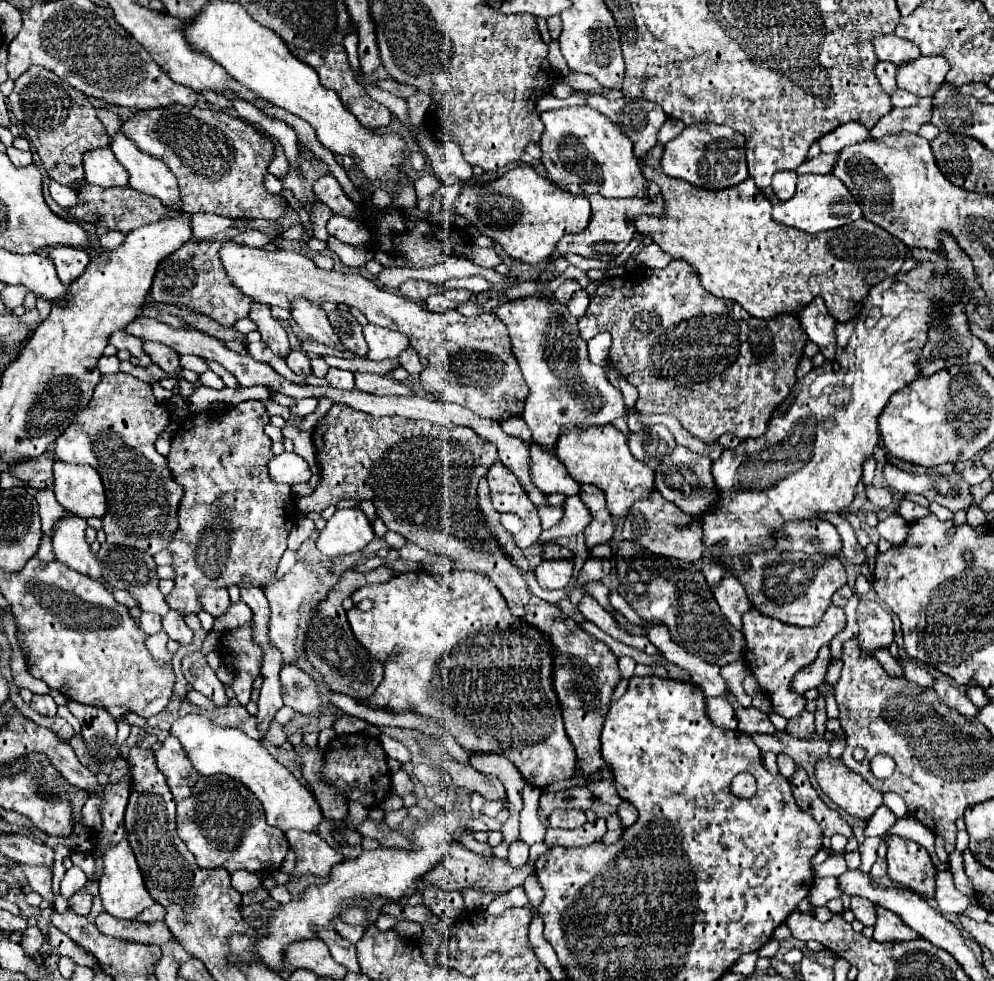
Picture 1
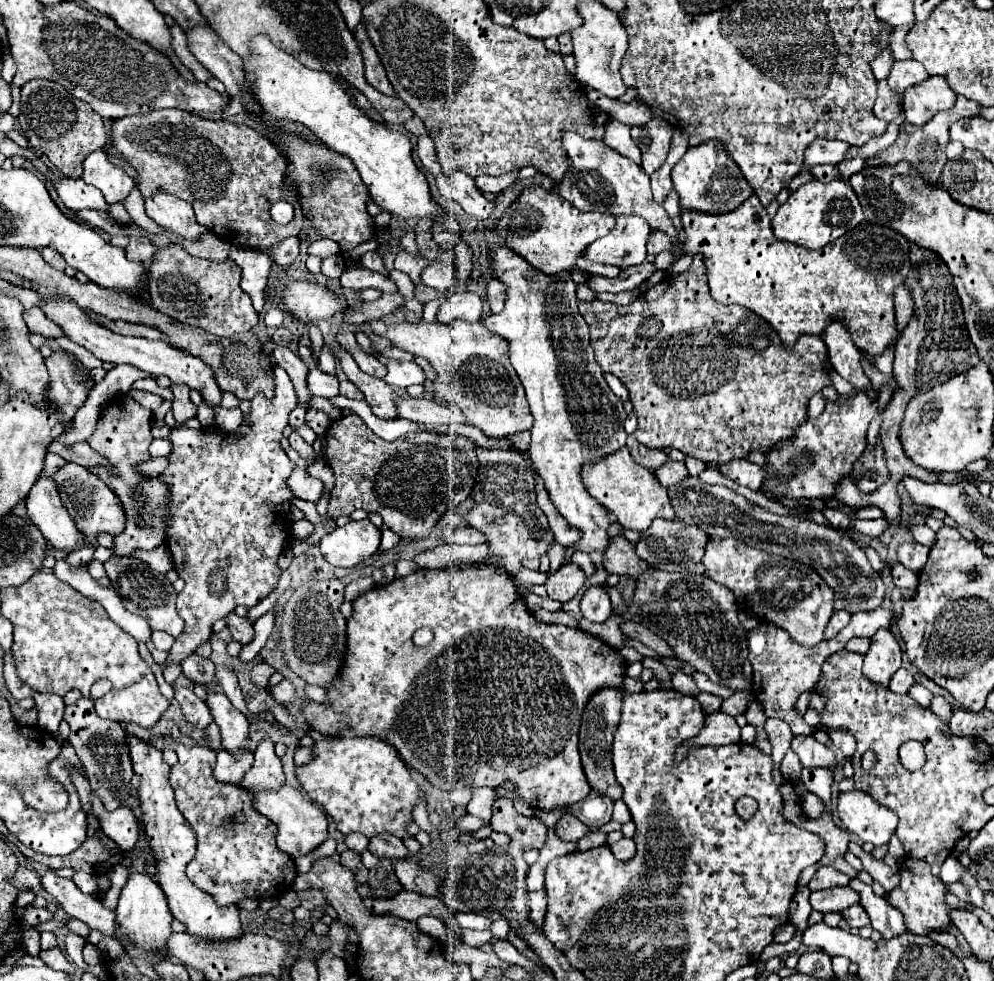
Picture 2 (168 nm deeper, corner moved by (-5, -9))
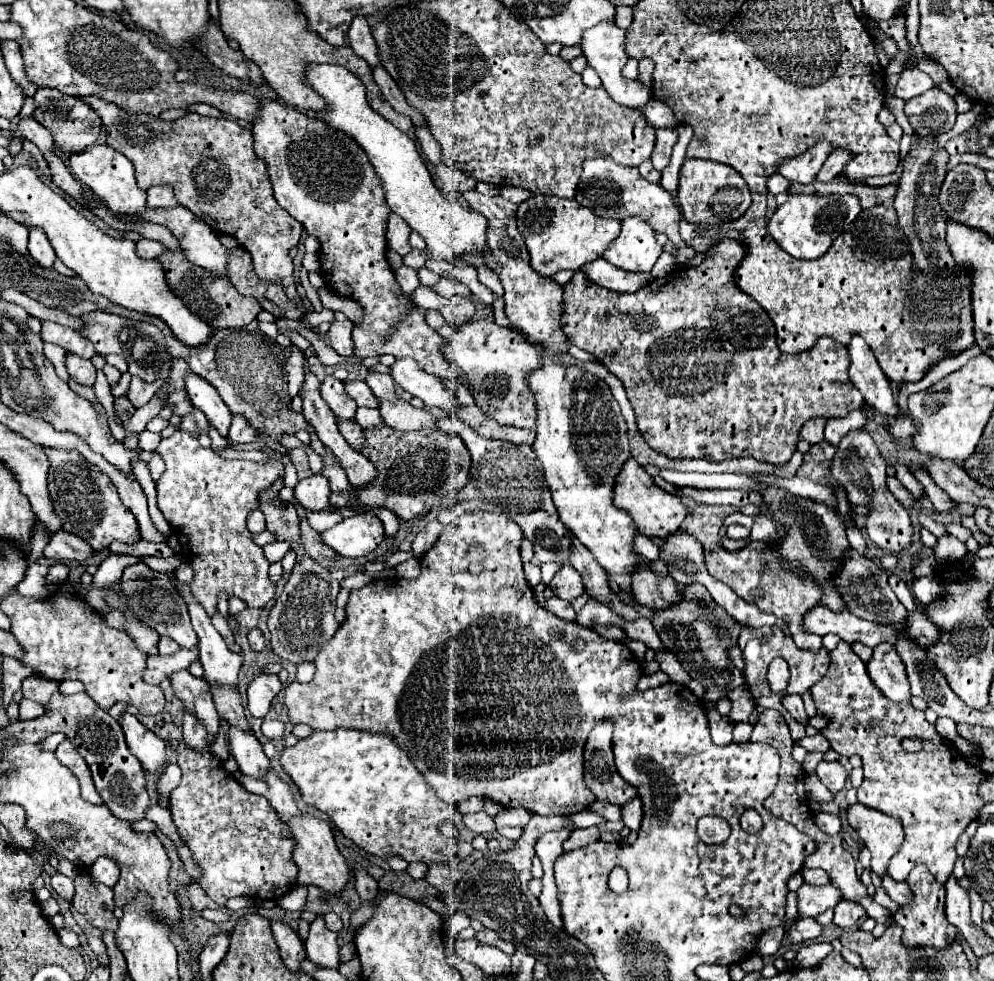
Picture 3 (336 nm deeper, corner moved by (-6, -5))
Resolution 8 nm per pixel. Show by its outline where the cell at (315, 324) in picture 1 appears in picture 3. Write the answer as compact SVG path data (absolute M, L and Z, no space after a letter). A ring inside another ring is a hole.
M379 401L381 417L385 425L399 431L419 431L419 429L437 429L437 419L427 409L415 409L409 401L399 401L395 405Z

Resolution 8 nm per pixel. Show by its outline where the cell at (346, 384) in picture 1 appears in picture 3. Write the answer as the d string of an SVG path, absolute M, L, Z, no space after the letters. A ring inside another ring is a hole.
M351 381L351 383L345 383L345 391L349 393L349 397L355 399L355 403L359 407L373 407L373 409L379 409L379 401L375 399L375 395L369 391L367 383L365 381Z

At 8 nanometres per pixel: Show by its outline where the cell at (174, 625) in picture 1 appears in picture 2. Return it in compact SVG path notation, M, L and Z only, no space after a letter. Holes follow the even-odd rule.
M192 653L192 655L188 655L188 659L184 659L182 673L188 679L192 679L194 683L204 683L208 691L222 691L214 683L214 663L210 659L200 657L198 653Z

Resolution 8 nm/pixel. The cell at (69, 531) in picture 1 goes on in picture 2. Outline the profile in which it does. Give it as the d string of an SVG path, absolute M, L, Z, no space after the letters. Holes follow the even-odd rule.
M40 475L26 497L26 509L28 517L42 531L44 539L52 543L58 551L70 553L78 547L82 533L64 509L56 483L52 479Z

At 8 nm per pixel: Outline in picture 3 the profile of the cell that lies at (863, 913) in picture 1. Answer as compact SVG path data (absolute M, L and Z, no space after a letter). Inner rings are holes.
M841 901L835 907L835 917L833 917L833 925L847 929L853 927L861 917L865 915L865 909L857 903L849 903L849 901Z

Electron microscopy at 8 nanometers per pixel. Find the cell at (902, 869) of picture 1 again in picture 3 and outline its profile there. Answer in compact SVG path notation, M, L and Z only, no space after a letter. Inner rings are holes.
M917 865L909 877L907 883L915 895L913 903L903 905L895 915L895 923L903 929L903 943L907 947L933 947L933 949L945 949L949 947L949 943L955 941L957 937L957 929L953 925L947 923L945 919L945 887L941 883L937 883L933 879L933 875L929 875L925 865Z

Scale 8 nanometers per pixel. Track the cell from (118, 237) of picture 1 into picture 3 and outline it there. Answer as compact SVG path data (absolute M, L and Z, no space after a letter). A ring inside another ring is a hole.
M141 239L141 243L137 243L137 255L143 259L159 259L163 253L165 253L165 245L159 241Z

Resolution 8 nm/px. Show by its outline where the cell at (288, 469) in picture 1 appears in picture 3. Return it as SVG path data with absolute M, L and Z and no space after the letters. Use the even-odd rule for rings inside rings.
M311 475L297 483L295 499L309 511L325 511L329 509L331 487L325 475Z

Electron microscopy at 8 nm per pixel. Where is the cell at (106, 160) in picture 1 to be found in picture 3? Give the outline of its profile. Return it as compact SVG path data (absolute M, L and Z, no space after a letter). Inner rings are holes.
M91 145L89 149L81 153L73 153L69 157L69 167L75 179L79 179L85 187L89 187L93 193L97 193L111 211L117 213L141 213L147 207L147 191L139 189L135 183L135 169L131 161L115 151L109 145Z

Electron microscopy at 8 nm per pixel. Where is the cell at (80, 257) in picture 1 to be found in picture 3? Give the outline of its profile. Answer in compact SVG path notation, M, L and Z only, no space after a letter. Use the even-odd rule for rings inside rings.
M31 227L29 229L29 253L43 267L51 267L55 257L57 257L49 239L47 239L47 235L41 231L41 227Z

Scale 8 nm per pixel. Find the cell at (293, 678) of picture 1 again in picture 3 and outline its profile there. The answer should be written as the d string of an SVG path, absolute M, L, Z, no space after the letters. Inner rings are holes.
M259 673L247 689L247 699L249 699L247 707L251 715L263 719L269 713L269 703L277 697L279 691L281 691L281 681L277 675Z

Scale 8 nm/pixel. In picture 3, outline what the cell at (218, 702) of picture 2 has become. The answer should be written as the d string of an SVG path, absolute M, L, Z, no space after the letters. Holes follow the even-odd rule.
M231 727L231 751L233 759L237 761L243 775L249 775L253 779L263 779L265 771L269 771L269 759L263 753L261 743L255 735L249 735L237 727Z

